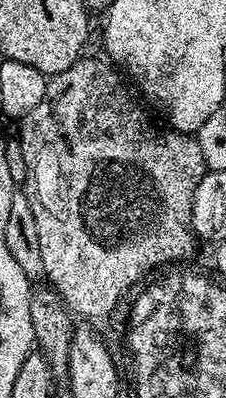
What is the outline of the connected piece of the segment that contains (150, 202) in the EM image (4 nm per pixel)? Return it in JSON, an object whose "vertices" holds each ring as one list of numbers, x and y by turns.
{"vertices":[[81,57,60,75,50,76,45,97,41,97,41,105,37,105,37,109,33,109,33,113,29,113,18,124,19,147,24,151,20,152,27,157,35,154,35,160,32,158,29,163,29,187,33,192,33,217,37,217,37,237,41,237,43,275,46,280,49,279,47,281,50,286,63,300,71,315,83,321,88,315,99,316,107,311,112,303,115,303,115,296,119,291,131,283,131,279,135,279,136,275,140,275,140,272,155,266,160,260,171,259,178,264,194,253,197,236,191,230,191,206,199,180,208,172,201,145,194,134,183,134,170,126,158,127,157,124,150,123,146,113,139,108,138,101,127,92,126,85,119,80,120,72,110,62,102,63,99,59,87,58]]}

